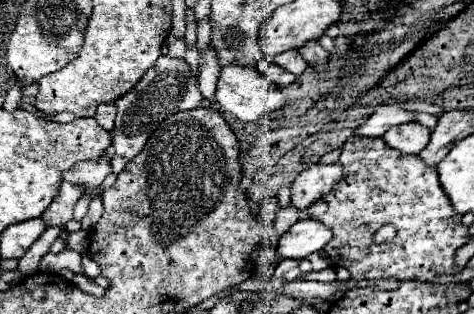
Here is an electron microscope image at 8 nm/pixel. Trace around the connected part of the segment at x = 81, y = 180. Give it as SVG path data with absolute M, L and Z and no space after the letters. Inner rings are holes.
M104 155L100 161L82 161L82 163L76 163L62 177L64 177L64 181L78 183L80 187L86 187L86 195L88 195L92 189L96 189L104 181L104 177L110 171L112 171L112 167L108 163L108 157Z

